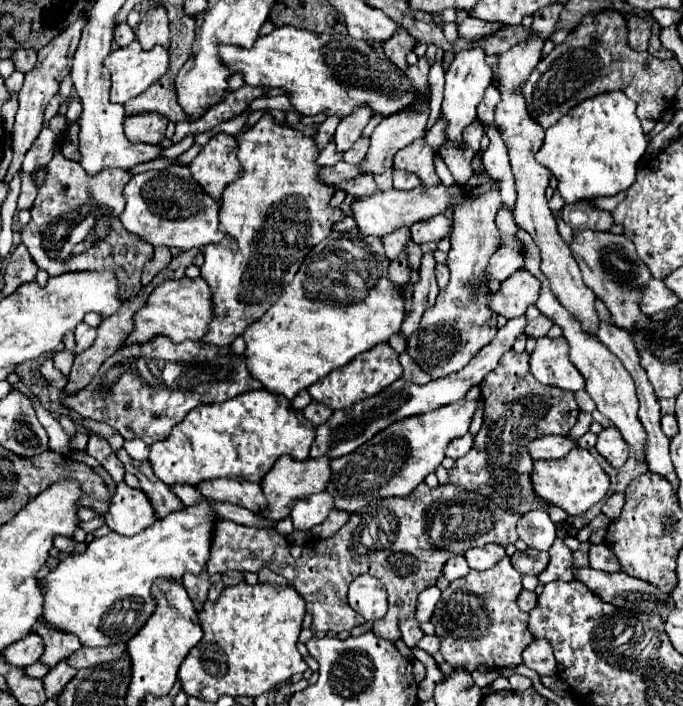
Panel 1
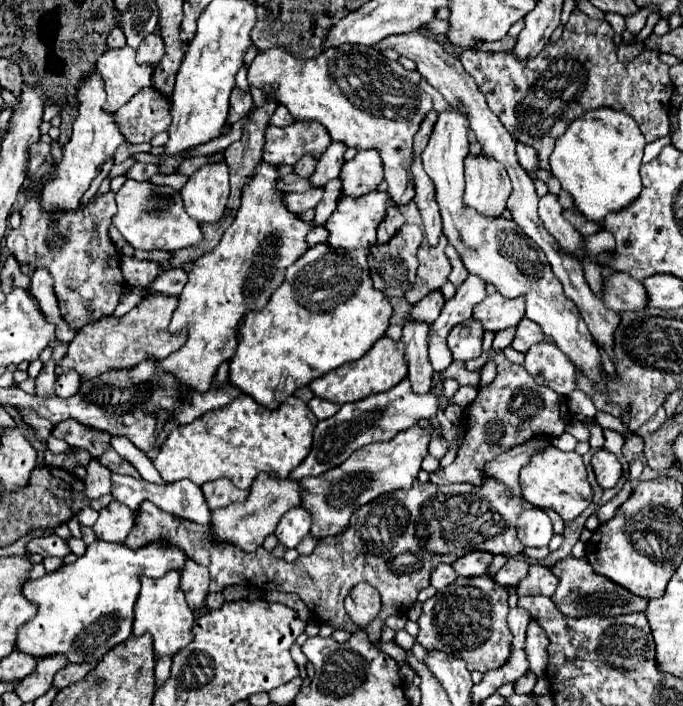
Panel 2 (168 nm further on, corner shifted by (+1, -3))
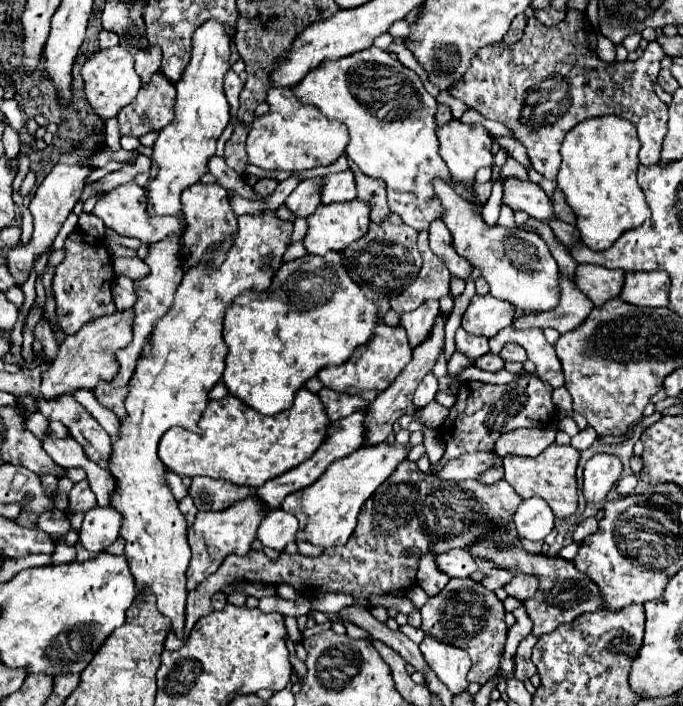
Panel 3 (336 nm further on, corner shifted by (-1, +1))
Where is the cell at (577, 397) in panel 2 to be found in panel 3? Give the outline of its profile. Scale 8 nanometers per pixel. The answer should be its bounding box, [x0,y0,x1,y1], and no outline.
[571,424,597,450]

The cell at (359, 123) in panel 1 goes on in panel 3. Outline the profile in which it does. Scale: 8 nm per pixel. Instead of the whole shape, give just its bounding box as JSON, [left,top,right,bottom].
[285,176,325,216]

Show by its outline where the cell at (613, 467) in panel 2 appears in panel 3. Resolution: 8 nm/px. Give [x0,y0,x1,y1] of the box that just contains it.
[583,454,623,502]

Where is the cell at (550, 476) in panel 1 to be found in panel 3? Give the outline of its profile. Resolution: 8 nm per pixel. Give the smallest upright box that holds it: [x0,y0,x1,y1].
[503,444,579,518]

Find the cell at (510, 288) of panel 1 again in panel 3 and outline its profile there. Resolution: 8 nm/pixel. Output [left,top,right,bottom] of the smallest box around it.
[461,294,515,338]

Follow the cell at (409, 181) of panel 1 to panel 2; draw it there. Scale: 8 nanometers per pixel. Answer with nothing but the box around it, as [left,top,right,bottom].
[247,44,433,206]

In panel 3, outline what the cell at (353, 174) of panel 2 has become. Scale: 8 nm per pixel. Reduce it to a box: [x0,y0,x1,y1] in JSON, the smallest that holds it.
[321,168,357,204]

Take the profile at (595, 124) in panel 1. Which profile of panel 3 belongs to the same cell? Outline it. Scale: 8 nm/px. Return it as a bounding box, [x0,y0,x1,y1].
[557,116,651,250]

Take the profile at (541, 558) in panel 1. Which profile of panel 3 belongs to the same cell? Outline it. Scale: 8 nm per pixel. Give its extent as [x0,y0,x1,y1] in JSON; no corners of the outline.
[481,568,515,590]

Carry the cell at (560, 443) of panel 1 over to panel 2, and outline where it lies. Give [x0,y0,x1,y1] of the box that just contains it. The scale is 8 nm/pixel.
[485,440,549,496]

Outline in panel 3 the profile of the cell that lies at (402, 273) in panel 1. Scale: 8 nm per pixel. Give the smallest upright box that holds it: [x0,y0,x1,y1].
[345,214,421,300]

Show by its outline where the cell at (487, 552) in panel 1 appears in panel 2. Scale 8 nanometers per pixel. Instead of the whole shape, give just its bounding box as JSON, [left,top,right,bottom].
[451,552,493,578]

